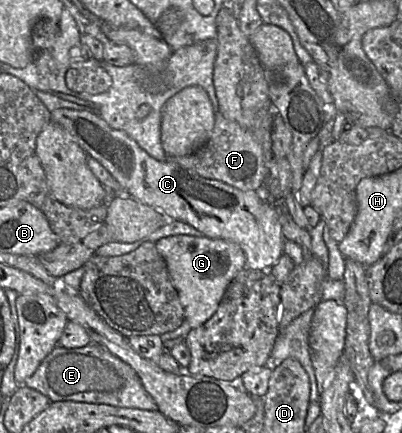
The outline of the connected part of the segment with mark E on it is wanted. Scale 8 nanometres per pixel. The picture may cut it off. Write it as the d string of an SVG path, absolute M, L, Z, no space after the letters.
M95 343L80 348L65 348L58 344L23 385L44 394L52 402L69 400L122 408L157 410L156 402L143 387L135 370Z

